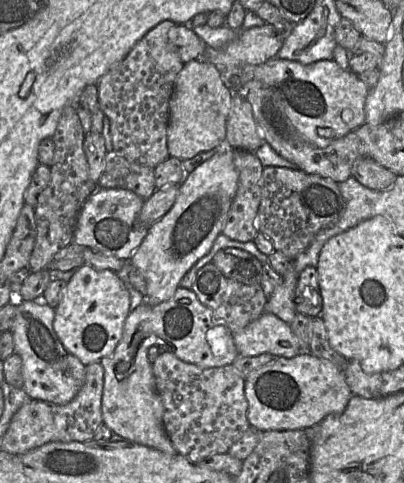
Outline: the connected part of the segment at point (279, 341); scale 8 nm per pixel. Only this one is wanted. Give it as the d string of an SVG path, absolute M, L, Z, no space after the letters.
M263 312L240 332L234 333L239 356L252 357L264 353L291 358L301 353L300 343L287 324L272 313Z

